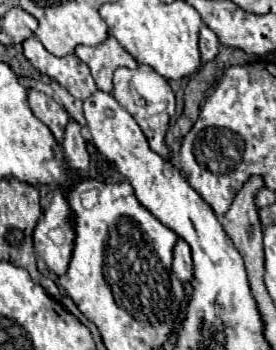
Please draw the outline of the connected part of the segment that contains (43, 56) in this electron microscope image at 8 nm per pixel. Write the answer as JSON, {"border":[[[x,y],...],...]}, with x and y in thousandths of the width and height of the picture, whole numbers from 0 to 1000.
{"border":[[[112,103],[83,120],[83,154],[120,183],[120,194],[214,234],[286,286],[315,286],[351,257],[315,183],[293,177],[272,154],[192,160],[163,143],[134,103]]]}

